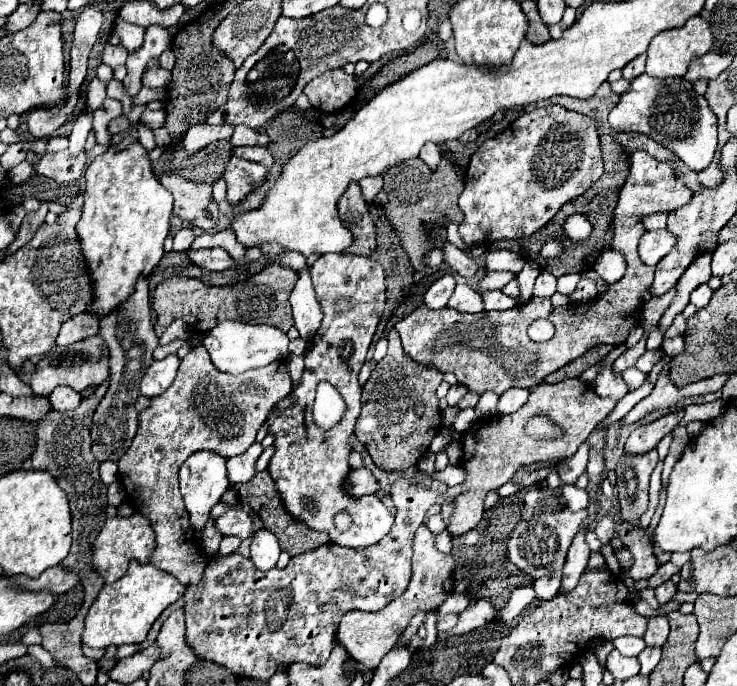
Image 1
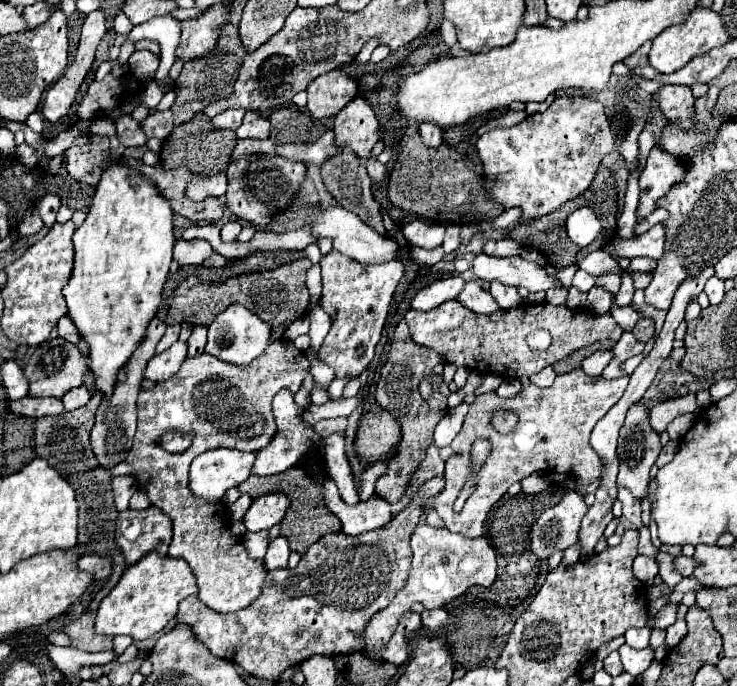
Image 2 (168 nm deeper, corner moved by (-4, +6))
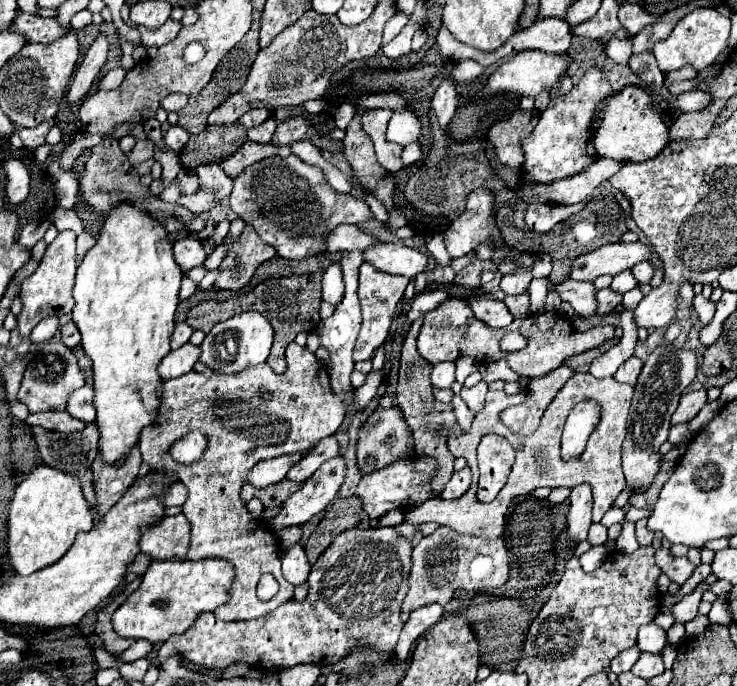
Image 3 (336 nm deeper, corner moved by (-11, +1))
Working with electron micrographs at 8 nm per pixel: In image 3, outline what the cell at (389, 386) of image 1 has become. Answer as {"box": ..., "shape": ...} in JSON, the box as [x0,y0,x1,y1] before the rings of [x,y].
{"box":[396,319,456,495],"shape":[[[422,319],[414,321],[406,339],[404,339],[404,345],[402,345],[402,359],[400,359],[400,371],[398,371],[398,387],[396,387],[396,401],[398,401],[398,407],[402,409],[404,413],[404,419],[408,425],[416,425],[416,429],[412,429],[412,435],[414,435],[414,441],[416,441],[416,455],[422,457],[432,457],[436,461],[436,473],[434,477],[430,479],[432,483],[432,491],[436,495],[440,495],[440,491],[444,489],[444,485],[448,483],[450,475],[452,475],[452,465],[454,465],[454,457],[452,453],[448,451],[448,443],[446,443],[446,435],[452,433],[454,425],[456,425],[456,417],[454,417],[454,411],[452,411],[452,405],[446,405],[446,403],[440,403],[434,399],[432,395],[432,383],[430,383],[430,371],[432,371],[432,365],[420,357],[418,349],[416,349],[416,335],[420,331],[420,325],[422,325]]]}

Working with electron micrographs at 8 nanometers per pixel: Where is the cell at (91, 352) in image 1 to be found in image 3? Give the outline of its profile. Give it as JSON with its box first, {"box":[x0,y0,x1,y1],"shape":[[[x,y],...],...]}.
{"box":[18,343,84,413],"shape":[[[44,343],[38,355],[28,363],[18,391],[18,401],[26,403],[30,413],[40,411],[64,411],[68,395],[84,385],[84,373],[78,367],[76,355],[64,343]]]}

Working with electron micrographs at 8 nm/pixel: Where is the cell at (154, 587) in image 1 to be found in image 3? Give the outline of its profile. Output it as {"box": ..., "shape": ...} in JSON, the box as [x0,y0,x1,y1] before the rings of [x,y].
{"box":[112,559,232,643],"shape":[[[220,559],[152,561],[142,577],[140,587],[116,609],[112,617],[114,631],[120,637],[164,643],[170,635],[186,631],[198,613],[214,611],[220,603],[224,603],[232,575],[232,565]]]}

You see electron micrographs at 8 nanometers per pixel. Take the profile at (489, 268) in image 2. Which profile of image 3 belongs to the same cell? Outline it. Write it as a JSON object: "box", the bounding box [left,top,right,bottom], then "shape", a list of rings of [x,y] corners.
{"box":[552,279,596,315],"shape":[[[564,279],[560,283],[554,283],[552,291],[556,291],[562,301],[568,301],[578,315],[596,313],[596,299],[594,299],[596,289],[592,287],[592,283]]]}

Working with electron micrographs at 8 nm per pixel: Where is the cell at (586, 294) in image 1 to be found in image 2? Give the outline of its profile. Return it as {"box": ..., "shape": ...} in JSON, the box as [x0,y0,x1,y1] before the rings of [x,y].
{"box":[597,274,621,294],"shape":[[[605,274],[605,276],[599,276],[597,278],[597,284],[599,286],[605,286],[611,294],[617,294],[617,290],[621,286],[621,274]]]}

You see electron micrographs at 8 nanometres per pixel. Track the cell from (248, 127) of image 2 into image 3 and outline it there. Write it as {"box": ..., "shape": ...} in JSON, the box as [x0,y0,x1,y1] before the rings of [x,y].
{"box":[248,117,276,143],"shape":[[[268,117],[258,127],[248,129],[248,139],[254,141],[254,143],[270,143],[270,139],[274,135],[274,129],[276,129],[276,119],[274,117]]]}

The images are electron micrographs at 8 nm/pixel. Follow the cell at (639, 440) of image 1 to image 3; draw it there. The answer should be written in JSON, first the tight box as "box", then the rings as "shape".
{"box":[672,389,708,425],"shape":[[[698,389],[698,391],[692,391],[692,393],[684,393],[680,397],[678,409],[672,415],[672,425],[692,421],[706,403],[708,403],[706,401],[706,389]]]}

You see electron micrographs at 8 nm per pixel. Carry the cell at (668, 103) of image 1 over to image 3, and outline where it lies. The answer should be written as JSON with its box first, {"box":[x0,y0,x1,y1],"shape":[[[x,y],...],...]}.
{"box":[678,91,710,111],"shape":[[[688,91],[678,95],[678,109],[680,111],[700,111],[710,103],[706,91]]]}

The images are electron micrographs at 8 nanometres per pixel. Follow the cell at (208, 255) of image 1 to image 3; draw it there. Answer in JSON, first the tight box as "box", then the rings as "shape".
{"box":[174,239,206,273],"shape":[[[182,239],[174,243],[174,257],[182,273],[188,273],[206,261],[206,251],[198,239]]]}

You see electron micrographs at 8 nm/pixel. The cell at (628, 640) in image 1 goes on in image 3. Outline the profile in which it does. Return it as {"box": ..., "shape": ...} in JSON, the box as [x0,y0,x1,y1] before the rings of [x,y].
{"box":[638,623,666,653],"shape":[[[648,623],[638,631],[638,649],[646,653],[660,653],[666,645],[666,633],[656,623]]]}

